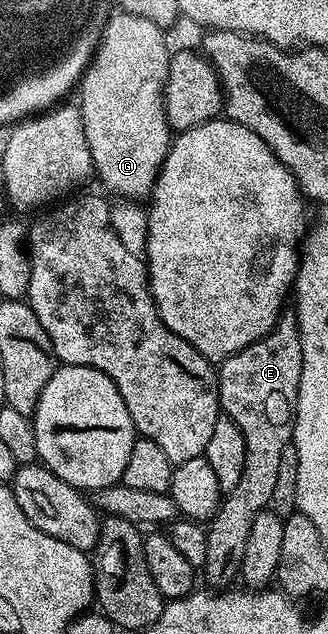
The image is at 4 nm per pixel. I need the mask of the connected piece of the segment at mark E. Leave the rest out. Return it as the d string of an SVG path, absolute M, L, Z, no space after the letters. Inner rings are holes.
M284 313L271 331L260 341L245 347L240 353L223 359L217 368L218 405L221 414L231 419L244 437L244 470L236 489L225 492L218 512L206 527L208 557L200 569L206 574L211 588L226 589L242 573L244 545L252 521L267 510L280 473L280 453L291 446L294 438L294 414L298 400L298 386L302 372L302 350L298 317Z

